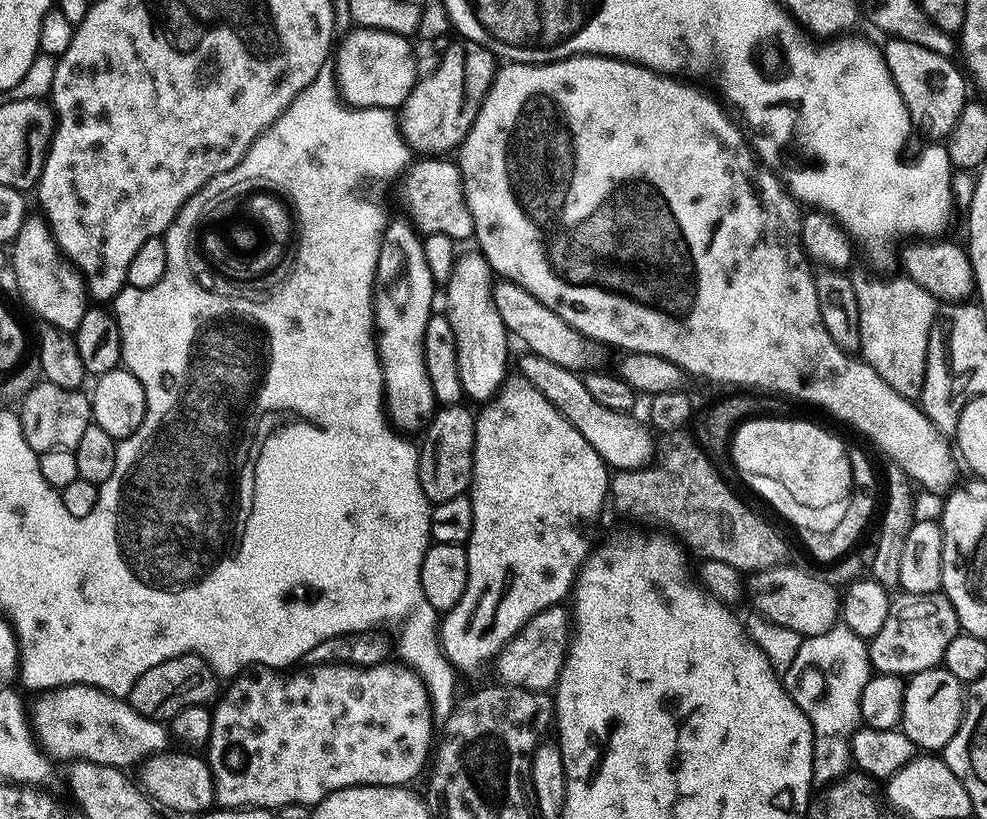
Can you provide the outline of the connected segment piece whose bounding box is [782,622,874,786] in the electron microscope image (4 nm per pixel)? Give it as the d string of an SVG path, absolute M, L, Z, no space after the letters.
M837 622L830 630L817 636L803 637L798 646L798 654L790 668L782 674L782 683L790 698L806 714L806 718L812 727L812 778L817 785L826 784L832 786L837 783L850 769L849 740L852 733L861 727L860 699L862 690L866 686L869 676L873 675L874 669L868 663L868 644L843 622Z

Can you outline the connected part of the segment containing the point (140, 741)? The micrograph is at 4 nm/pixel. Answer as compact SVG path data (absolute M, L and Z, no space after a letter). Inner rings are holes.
M70 684L63 689L64 692L64 718L42 718L40 705L31 705L30 723L34 735L42 745L45 753L67 758L77 758L108 764L112 768L127 769L127 764L139 765L150 756L158 756L169 751L168 740L170 732L161 721L152 720L141 712L135 712L127 699L111 696L101 688L91 688L89 684Z

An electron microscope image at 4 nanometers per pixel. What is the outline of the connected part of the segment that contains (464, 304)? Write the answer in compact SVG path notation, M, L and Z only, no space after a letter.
M473 250L473 252L468 252L459 257L456 261L456 265L454 266L454 270L452 271L452 276L446 282L446 288L448 288L448 309L446 309L446 315L448 321L450 322L450 326L454 330L454 338L456 339L456 353L458 354L458 378L460 379L460 391L463 393L465 397L468 396L472 400L484 400L483 402L488 402L493 399L500 392L502 388L504 388L506 384L506 378L504 375L508 372L508 332L502 322L502 318L498 314L498 310L494 306L494 302L492 301L492 269L488 265L488 260L483 256L479 251Z

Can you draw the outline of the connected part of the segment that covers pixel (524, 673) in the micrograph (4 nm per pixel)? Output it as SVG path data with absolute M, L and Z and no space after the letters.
M564 606L547 608L540 612L508 644L500 664L500 676L508 686L521 686L529 690L548 690L555 685L564 671L570 649L570 637L574 632L574 620Z

